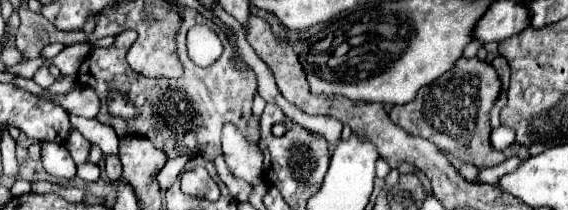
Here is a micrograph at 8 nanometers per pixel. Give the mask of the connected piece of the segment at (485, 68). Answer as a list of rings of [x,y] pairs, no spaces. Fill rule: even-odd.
[[[461,58],[457,60],[455,68],[445,72],[435,82],[423,86],[413,102],[403,106],[393,106],[389,118],[393,120],[393,124],[403,128],[411,136],[419,136],[433,142],[441,152],[449,152],[457,156],[461,162],[477,166],[477,170],[497,166],[511,156],[517,156],[521,162],[525,162],[529,160],[531,154],[521,144],[511,144],[505,152],[493,152],[489,148],[489,128],[491,128],[489,108],[493,106],[493,100],[497,100],[499,90],[501,82],[497,78],[495,68],[489,62],[481,62],[477,58]],[[423,102],[425,102],[425,114],[423,114]]]

